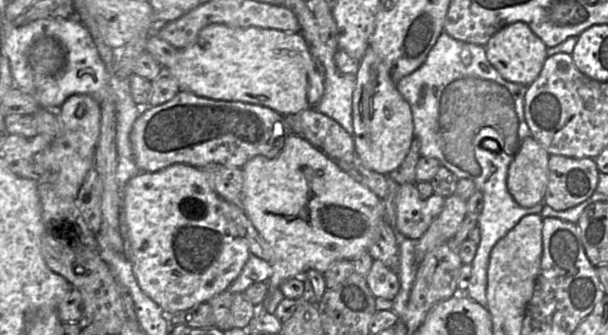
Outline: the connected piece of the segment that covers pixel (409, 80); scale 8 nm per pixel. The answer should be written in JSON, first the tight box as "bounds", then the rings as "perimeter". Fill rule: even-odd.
{"bounds":[396,31,544,308],"perimeter":[[[445,31],[439,35],[424,63],[400,79],[396,86],[411,108],[414,137],[420,142],[421,156],[438,159],[458,180],[471,179],[483,195],[483,209],[478,219],[481,240],[471,263],[472,276],[465,294],[486,308],[487,270],[493,247],[523,217],[540,214],[544,207],[543,202],[531,208],[521,207],[507,189],[508,168],[522,141],[532,136],[524,116],[527,86],[504,79],[489,63],[484,46],[456,40]]]}

